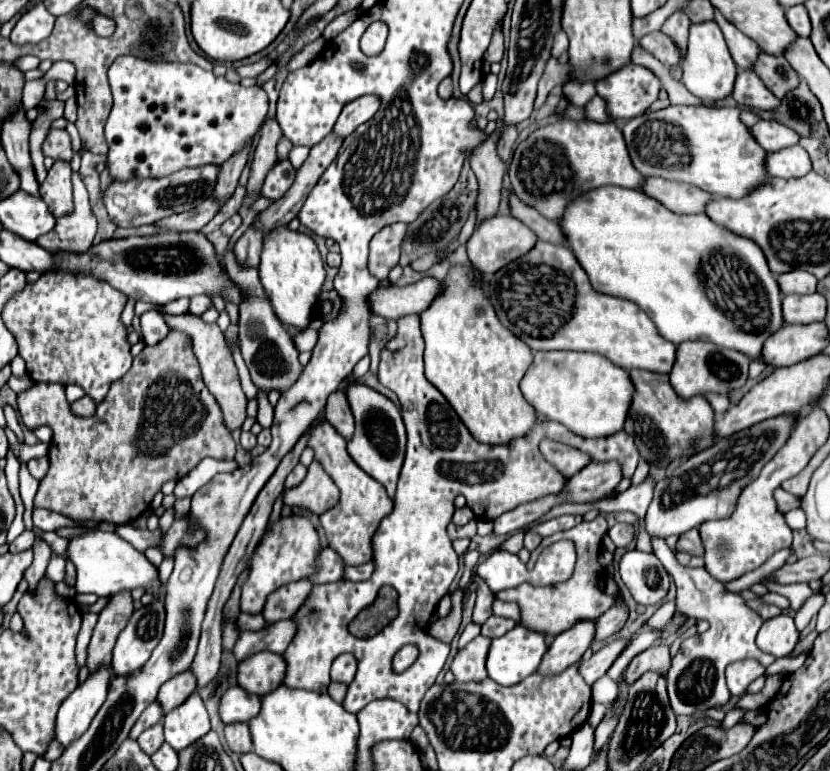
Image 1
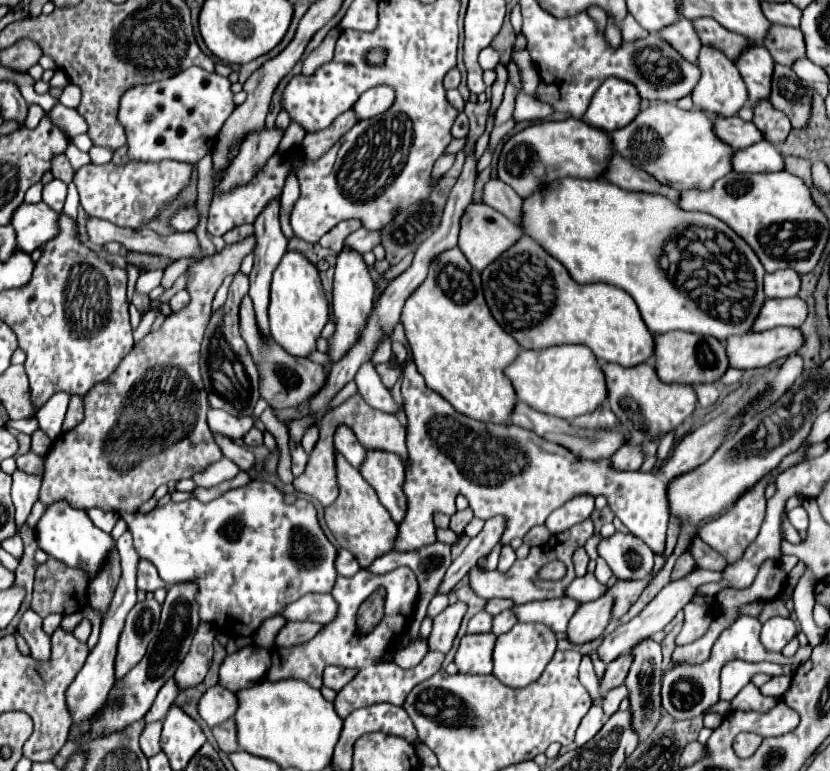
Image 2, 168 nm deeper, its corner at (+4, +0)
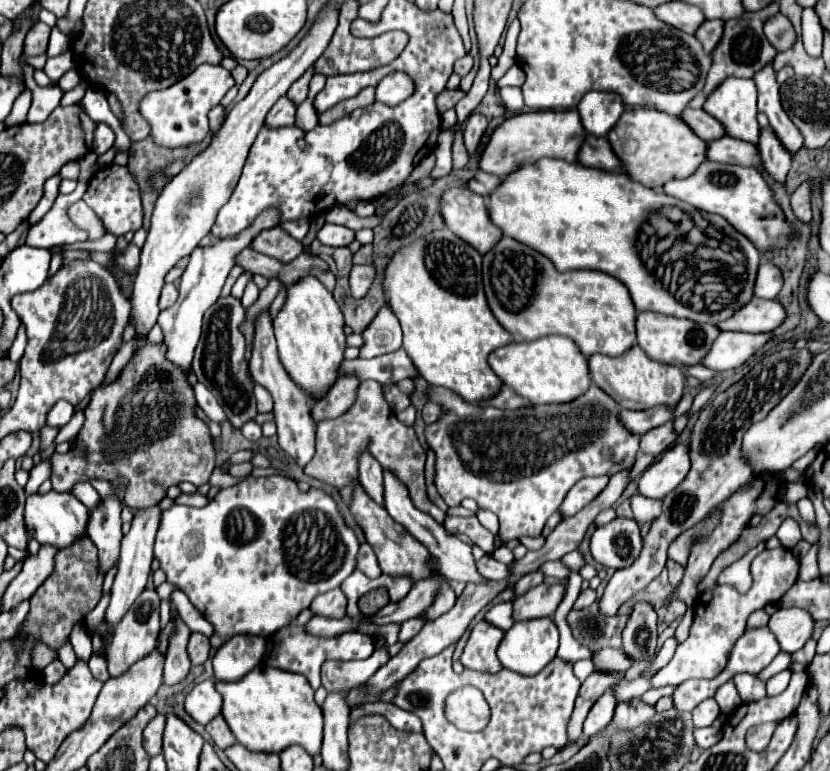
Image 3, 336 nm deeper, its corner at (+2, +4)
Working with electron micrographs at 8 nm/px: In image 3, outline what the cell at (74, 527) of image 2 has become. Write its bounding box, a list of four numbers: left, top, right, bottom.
[24,491,90,549]

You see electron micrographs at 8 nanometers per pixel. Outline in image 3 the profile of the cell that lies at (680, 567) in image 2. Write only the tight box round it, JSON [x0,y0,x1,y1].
[666,561,684,585]

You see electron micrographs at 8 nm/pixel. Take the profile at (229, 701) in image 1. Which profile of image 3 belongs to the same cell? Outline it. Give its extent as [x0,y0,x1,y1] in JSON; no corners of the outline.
[184,679,222,725]

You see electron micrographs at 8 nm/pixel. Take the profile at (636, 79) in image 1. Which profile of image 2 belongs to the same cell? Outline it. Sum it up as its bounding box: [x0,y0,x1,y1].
[584,79,640,133]

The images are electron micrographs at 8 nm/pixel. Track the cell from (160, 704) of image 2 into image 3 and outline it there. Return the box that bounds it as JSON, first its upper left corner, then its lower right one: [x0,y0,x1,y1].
[164,617,192,687]

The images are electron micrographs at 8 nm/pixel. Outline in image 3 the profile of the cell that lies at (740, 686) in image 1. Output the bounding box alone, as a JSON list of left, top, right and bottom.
[714,679,742,713]

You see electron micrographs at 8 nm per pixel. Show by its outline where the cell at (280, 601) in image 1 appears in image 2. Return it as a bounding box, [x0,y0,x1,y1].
[282,595,338,625]

